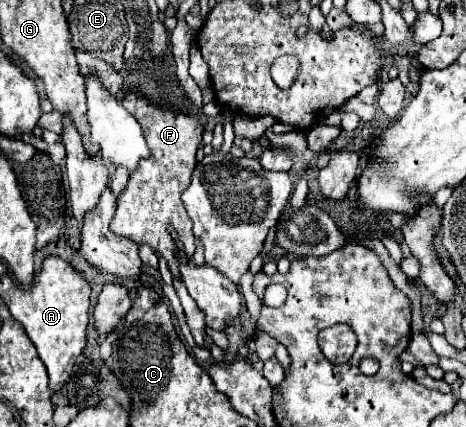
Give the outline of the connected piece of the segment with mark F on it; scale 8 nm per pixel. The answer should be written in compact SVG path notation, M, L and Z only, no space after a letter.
M126 95L124 107L136 117L140 127L144 129L150 157L138 163L124 193L120 195L116 215L110 223L110 231L128 237L138 245L152 247L158 257L166 259L172 275L180 279L176 261L176 241L172 239L168 225L171 225L179 235L184 252L192 255L196 249L192 222L188 219L186 207L180 197L186 191L196 169L196 149L202 141L202 123L188 113L172 113L168 109L154 107L146 99L140 99L136 95Z

